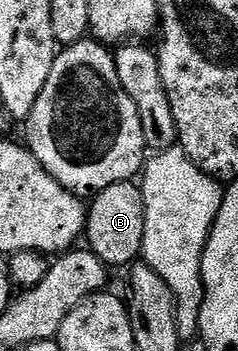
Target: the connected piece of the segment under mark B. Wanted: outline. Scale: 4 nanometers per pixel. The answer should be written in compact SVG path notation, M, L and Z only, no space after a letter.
M134 181L122 182L98 191L91 200L87 211L86 245L108 268L130 267L143 252L145 200L142 189Z

